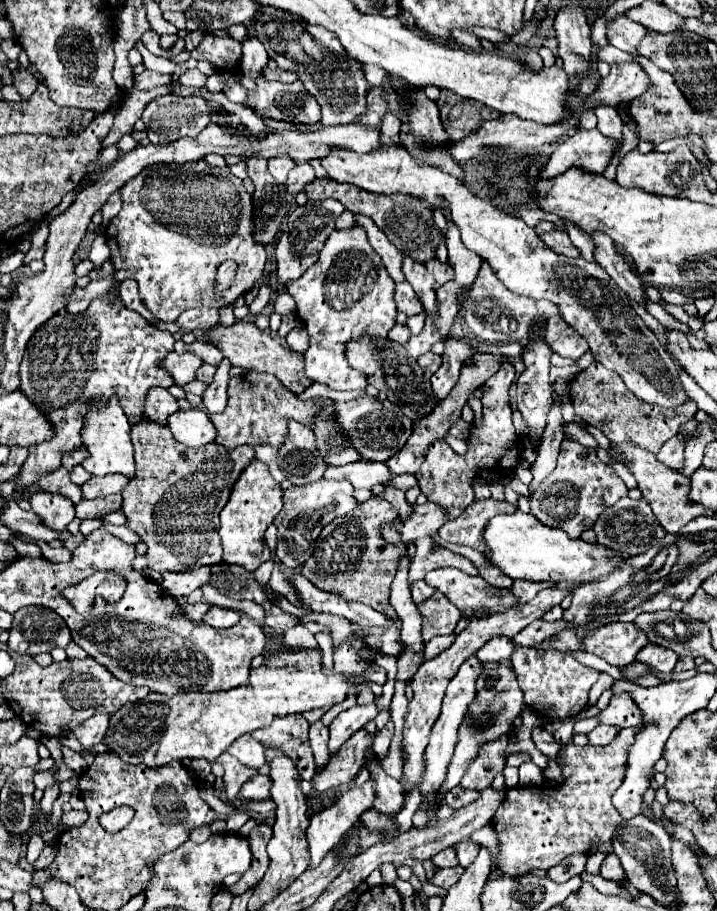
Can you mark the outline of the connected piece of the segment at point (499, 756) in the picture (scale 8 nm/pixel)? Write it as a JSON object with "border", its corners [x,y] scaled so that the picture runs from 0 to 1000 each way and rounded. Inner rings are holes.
{"border":[[[702,805],[702,809],[696,809],[693,813],[671,818],[668,829],[654,840],[649,853],[643,855],[643,864],[674,868],[688,859],[690,851],[699,849],[704,842],[704,824],[710,818],[710,807],[713,805]]]}

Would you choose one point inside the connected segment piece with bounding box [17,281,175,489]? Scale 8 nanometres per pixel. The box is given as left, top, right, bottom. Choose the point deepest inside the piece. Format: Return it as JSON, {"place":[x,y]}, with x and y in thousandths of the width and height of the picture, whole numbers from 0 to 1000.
{"place":[155,384]}

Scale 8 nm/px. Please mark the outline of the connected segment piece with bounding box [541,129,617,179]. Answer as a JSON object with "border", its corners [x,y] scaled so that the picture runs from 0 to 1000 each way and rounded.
{"border":[[[808,142],[802,148],[791,150],[766,172],[755,194],[768,196],[780,190],[788,190],[796,181],[810,183],[824,190],[841,190],[849,181],[849,172],[855,172],[855,155],[849,150],[838,148],[835,142]]]}

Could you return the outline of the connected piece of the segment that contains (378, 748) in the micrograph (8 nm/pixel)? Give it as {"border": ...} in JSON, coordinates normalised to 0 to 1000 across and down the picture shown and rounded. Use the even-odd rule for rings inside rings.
{"border":[[[543,791],[534,800],[529,800],[523,805],[523,813],[520,813],[520,824],[526,831],[537,831],[540,824],[543,824],[543,816],[545,816],[545,809],[548,809],[548,794]]]}

